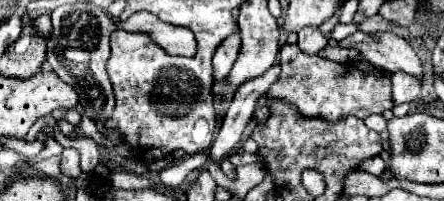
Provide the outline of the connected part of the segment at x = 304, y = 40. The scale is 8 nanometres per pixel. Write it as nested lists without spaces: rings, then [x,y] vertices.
[[[303,28],[297,36],[299,36],[297,46],[301,48],[301,52],[305,52],[309,56],[319,54],[319,50],[323,50],[327,46],[327,38],[321,34],[319,28]]]

